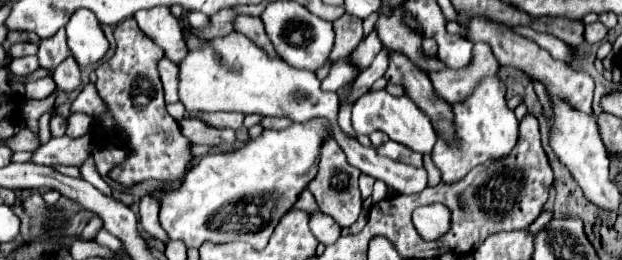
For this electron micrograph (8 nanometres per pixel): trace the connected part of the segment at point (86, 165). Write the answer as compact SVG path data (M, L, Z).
M90 154L88 159L80 167L81 178L100 190L102 194L111 196L112 190L97 172L94 157L92 155L93 154Z

